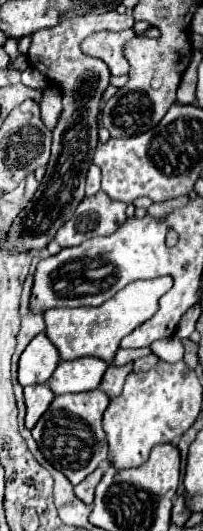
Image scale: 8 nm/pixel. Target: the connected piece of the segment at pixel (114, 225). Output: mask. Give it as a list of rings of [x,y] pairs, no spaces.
[[[103,191],[93,197],[85,197],[75,209],[75,217],[57,231],[55,241],[61,247],[71,247],[97,235],[111,235],[127,221],[125,209],[125,203],[109,199]]]

